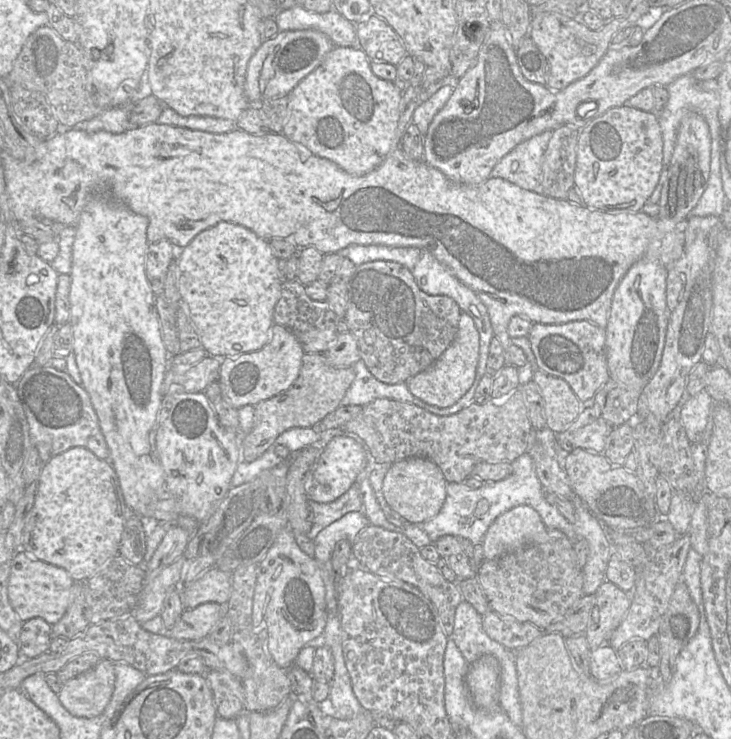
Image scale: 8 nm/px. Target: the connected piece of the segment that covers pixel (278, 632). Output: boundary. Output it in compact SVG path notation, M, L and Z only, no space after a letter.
M289 526L279 532L259 563L252 620L256 628L266 629L267 649L274 662L284 670L295 663L304 646L323 633L327 621L327 605L321 565L300 550Z

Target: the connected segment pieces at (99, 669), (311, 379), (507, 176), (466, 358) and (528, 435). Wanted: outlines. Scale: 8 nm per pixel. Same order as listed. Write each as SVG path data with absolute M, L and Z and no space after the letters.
M101 659L93 668L65 682L58 696L73 716L92 718L105 710L115 682L114 662Z
M305 353L300 374L286 391L255 405L254 422L251 431L242 442L242 460L257 460L284 431L291 428L312 427L339 406L355 379L353 367L334 367L322 353Z
M546 130L517 145L493 168L491 177L502 178L525 190L545 195L542 162L552 135L553 130Z
M462 312L455 339L428 369L406 382L410 392L423 402L439 408L447 408L457 403L470 389L475 379L479 344L479 332L473 319L467 313Z
M521 387L507 396L489 398L485 403L473 401L468 407L448 416L433 414L411 403L379 398L363 406L357 417L347 422L343 427L336 429L343 429L360 437L365 442L375 464L393 464L411 457L425 457L440 468L448 483L463 482L479 462L511 463L528 451L534 442L533 432L535 430L529 420Z

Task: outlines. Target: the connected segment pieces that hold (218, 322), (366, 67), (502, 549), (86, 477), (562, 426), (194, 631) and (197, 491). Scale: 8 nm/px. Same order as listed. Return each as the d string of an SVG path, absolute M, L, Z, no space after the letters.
M222 221L211 226L199 234L186 245L183 249L178 249L178 267L179 267L179 292L182 301L186 302L189 310L191 322L201 342L201 347L220 361L226 357L238 357L244 353L250 353L262 349L270 340L271 329L274 325L274 309L281 296L283 281L279 276L278 258L274 254L270 242L262 239L250 229L228 221Z
M334 46L321 64L288 95L288 116L282 129L282 134L290 141L355 176L363 176L378 167L399 146L398 121L403 91L394 82L376 76L370 64L361 48Z
M518 505L498 516L483 540L484 559L491 560L531 543L542 543L549 529L538 512L528 505Z
M73 447L44 464L34 506L23 530L22 550L35 559L63 568L75 582L85 582L119 554L129 512L110 461L99 459L85 447Z
M534 368L530 373L530 379L540 389L546 427L554 433L564 431L576 420L584 404L577 398L569 384L561 378Z
M207 602L193 609L184 609L174 627L166 635L179 640L201 640L209 635L224 615L224 606Z
M204 392L164 393L155 444L165 484L178 500L180 515L205 521L231 488L231 479L239 463L235 434L219 423Z

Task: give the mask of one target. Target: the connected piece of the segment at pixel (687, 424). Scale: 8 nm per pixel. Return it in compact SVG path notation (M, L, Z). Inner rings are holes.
M702 390L698 394L690 396L681 407L680 422L691 443L701 440L713 403L712 397L705 390Z

